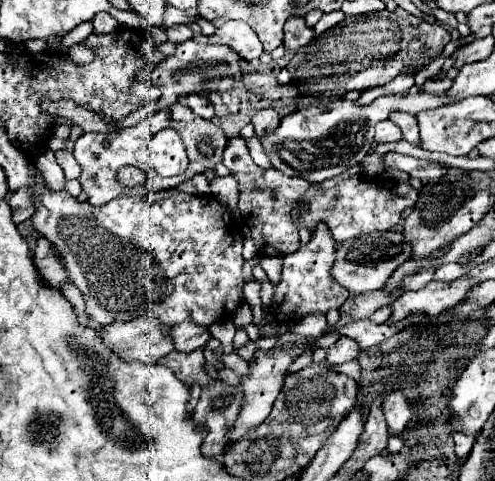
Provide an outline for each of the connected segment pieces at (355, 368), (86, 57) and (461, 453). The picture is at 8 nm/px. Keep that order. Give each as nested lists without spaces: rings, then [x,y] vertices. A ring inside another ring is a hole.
[[[358,359],[340,365],[332,364],[332,368],[336,369],[336,371],[338,372],[345,373],[346,375],[353,378],[357,382],[360,382],[361,380],[362,368],[360,366]]]
[[[74,45],[68,49],[68,55],[78,61],[78,63],[90,63],[92,61],[92,53],[84,47],[84,45]]]
[[[454,433],[454,443],[456,443],[456,453],[458,453],[458,457],[462,459],[462,457],[466,457],[468,453],[470,453],[470,449],[472,449],[474,445],[474,437],[470,437],[470,435],[464,435],[464,433]]]

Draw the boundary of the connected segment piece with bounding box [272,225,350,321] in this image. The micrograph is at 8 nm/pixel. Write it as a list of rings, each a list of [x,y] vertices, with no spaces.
[[[318,225],[318,229],[314,231],[308,245],[304,245],[298,251],[284,257],[282,281],[278,285],[274,285],[274,289],[276,289],[274,301],[272,301],[274,317],[284,321],[284,319],[300,319],[312,311],[326,313],[328,309],[338,309],[342,305],[342,301],[346,301],[346,297],[350,297],[350,293],[332,279],[330,269],[332,269],[334,261],[336,261],[334,239],[330,237],[330,233],[326,233],[326,225]]]

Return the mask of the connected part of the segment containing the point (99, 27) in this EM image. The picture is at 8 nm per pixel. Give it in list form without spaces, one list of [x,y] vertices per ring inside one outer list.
[[[98,13],[98,17],[94,17],[92,23],[94,23],[94,33],[108,33],[118,27],[116,19],[110,13]]]

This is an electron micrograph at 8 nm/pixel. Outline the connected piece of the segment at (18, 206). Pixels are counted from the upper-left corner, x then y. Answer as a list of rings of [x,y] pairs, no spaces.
[[[20,189],[18,193],[12,193],[8,203],[12,207],[14,223],[22,223],[22,221],[30,219],[34,213],[34,203],[32,203],[32,197],[28,195],[28,189]]]

